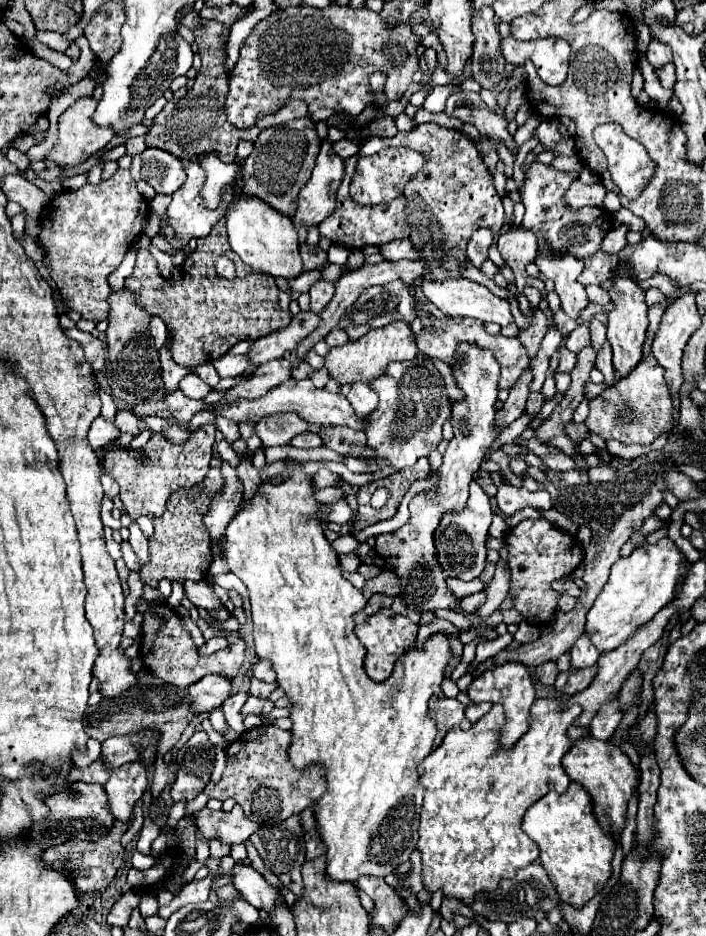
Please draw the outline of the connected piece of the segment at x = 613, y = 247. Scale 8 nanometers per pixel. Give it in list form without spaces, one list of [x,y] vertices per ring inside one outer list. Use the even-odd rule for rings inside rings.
[[[619,225],[617,229],[613,229],[601,243],[603,251],[607,253],[617,253],[621,251],[625,245],[627,245],[627,233],[629,233],[629,227],[627,225]]]

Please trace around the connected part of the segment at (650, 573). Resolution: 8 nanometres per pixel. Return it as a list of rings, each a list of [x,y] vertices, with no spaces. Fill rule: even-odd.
[[[665,537],[657,545],[641,545],[629,557],[619,559],[611,567],[609,581],[589,609],[585,623],[585,633],[599,649],[599,653],[619,647],[631,633],[637,631],[637,627],[651,621],[655,613],[659,613],[667,603],[671,603],[677,579],[681,577],[681,559],[683,553],[669,537]]]

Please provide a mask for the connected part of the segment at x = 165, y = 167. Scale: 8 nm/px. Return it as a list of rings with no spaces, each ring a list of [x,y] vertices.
[[[145,149],[141,153],[141,175],[157,193],[173,195],[185,183],[185,169],[177,157],[163,149]]]

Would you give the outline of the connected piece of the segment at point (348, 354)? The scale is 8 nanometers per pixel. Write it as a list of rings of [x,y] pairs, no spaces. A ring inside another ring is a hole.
[[[395,321],[387,327],[369,331],[365,335],[365,339],[359,339],[357,343],[347,343],[343,347],[333,347],[331,353],[325,357],[325,367],[329,371],[329,377],[335,379],[339,385],[351,385],[355,381],[363,381],[363,383],[371,383],[373,379],[377,379],[379,375],[385,373],[387,365],[391,361],[411,361],[417,355],[417,345],[413,341],[413,331],[411,325],[403,323],[403,321]]]

